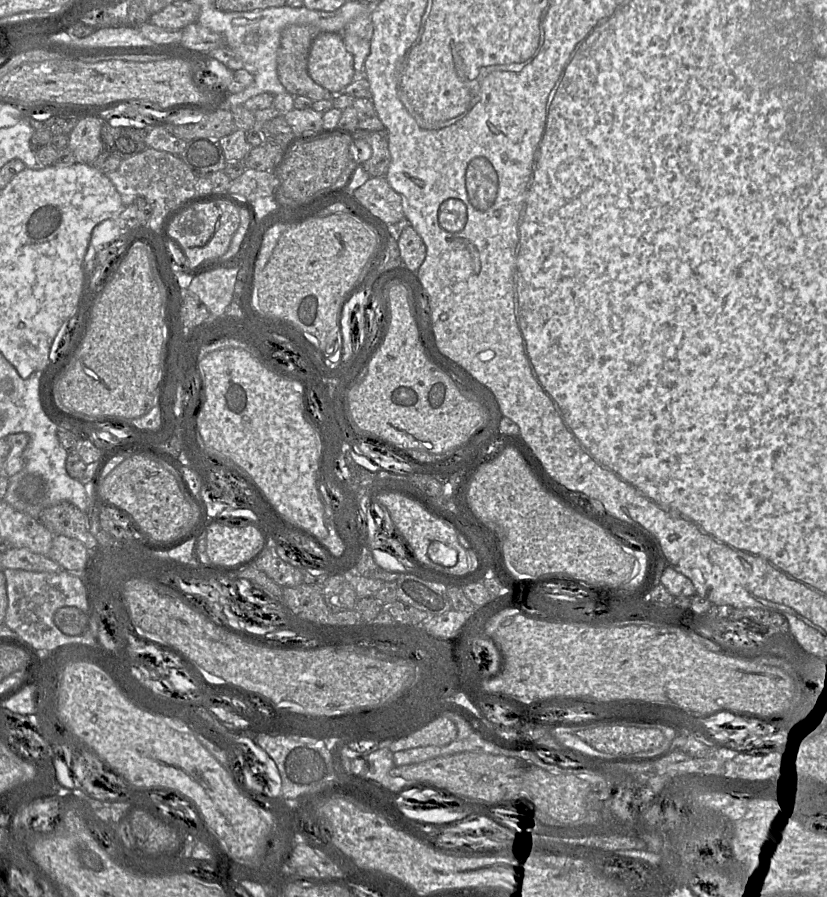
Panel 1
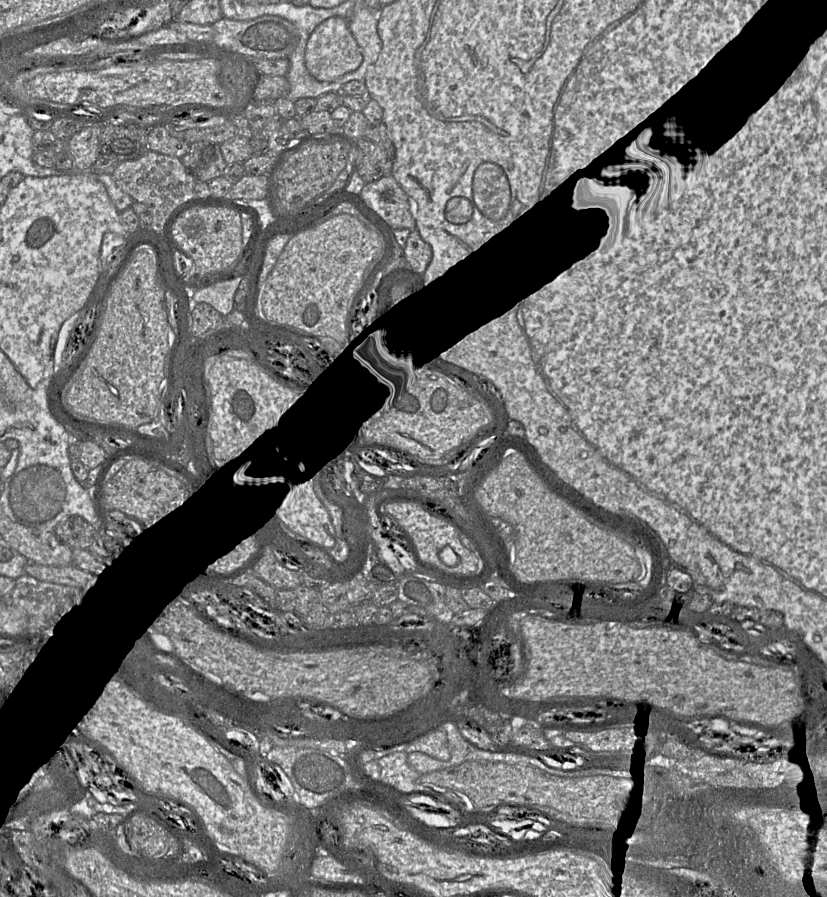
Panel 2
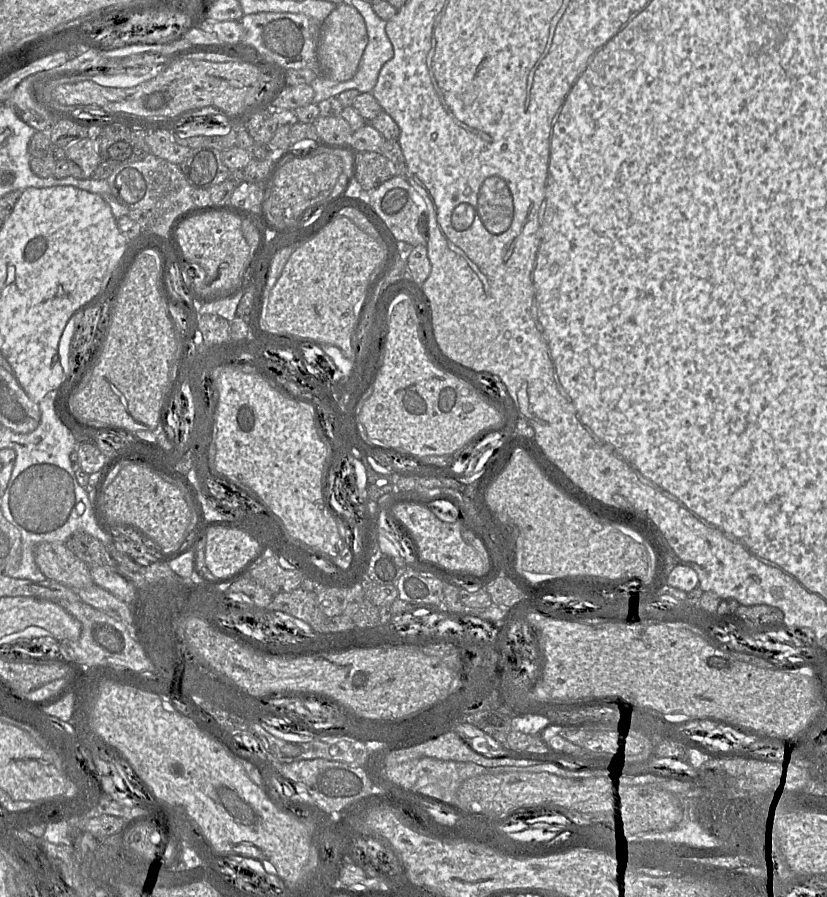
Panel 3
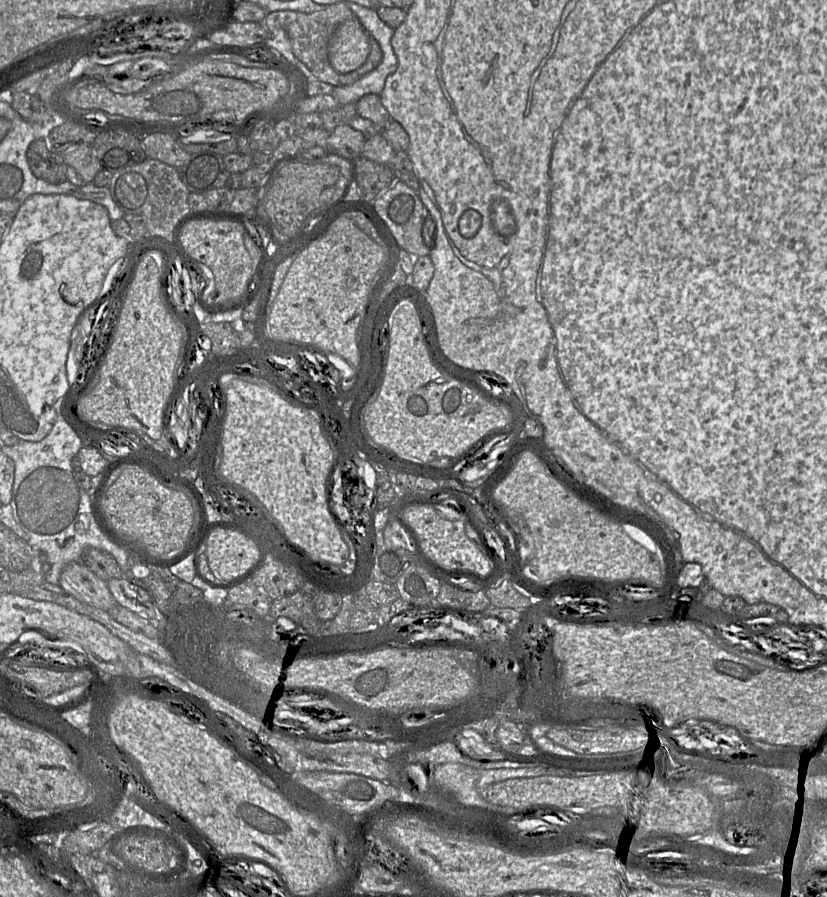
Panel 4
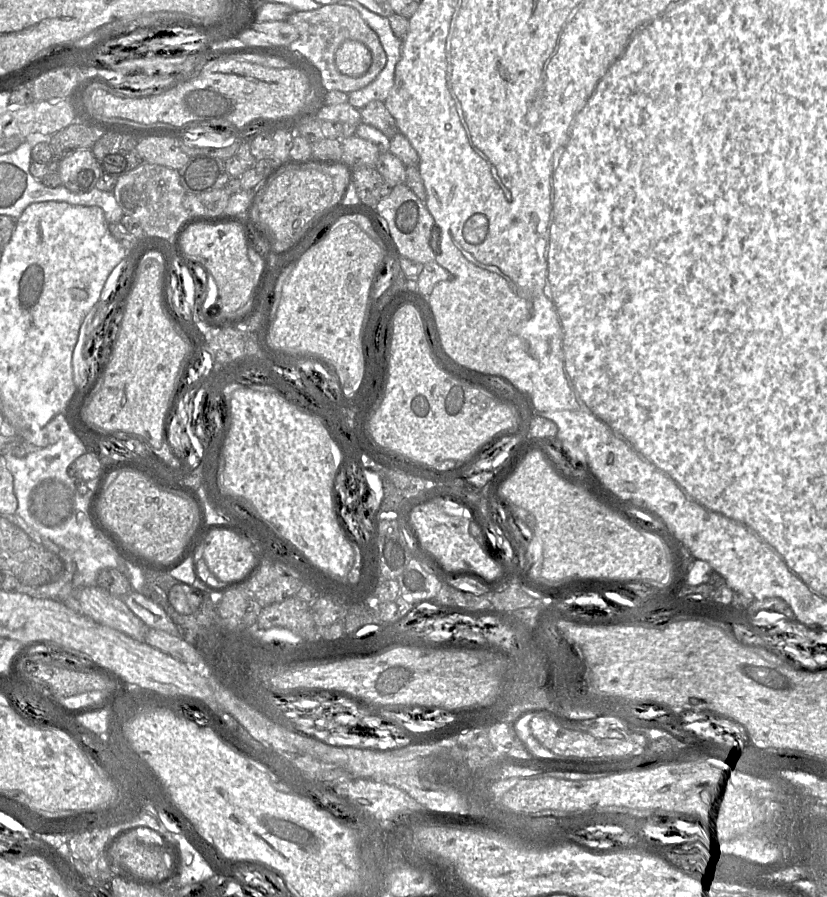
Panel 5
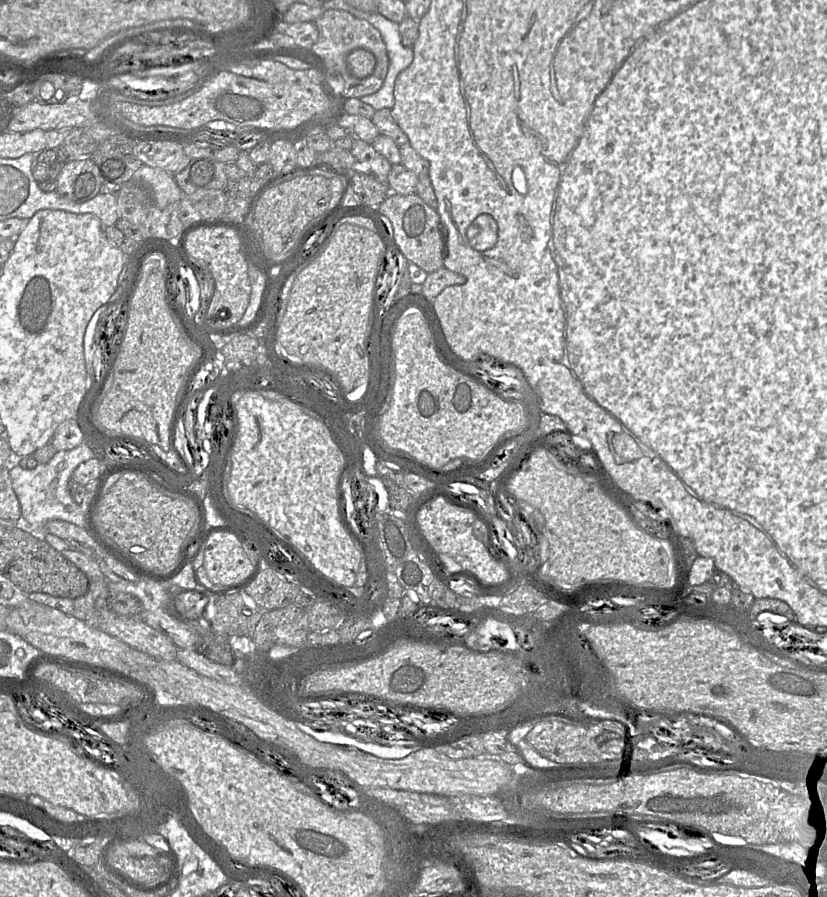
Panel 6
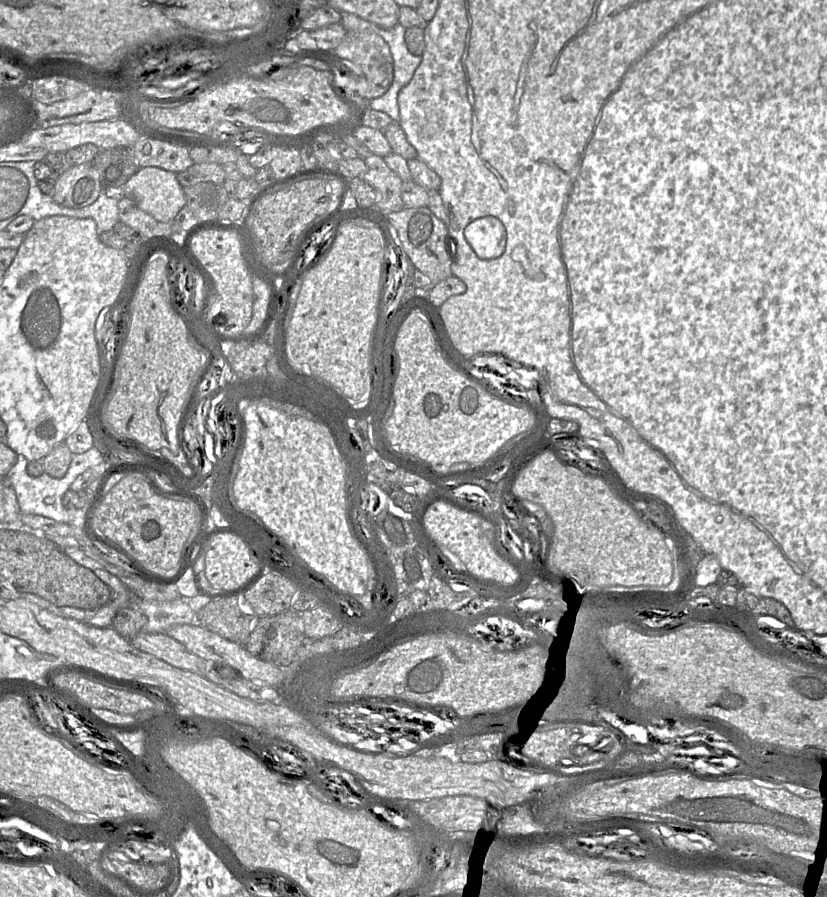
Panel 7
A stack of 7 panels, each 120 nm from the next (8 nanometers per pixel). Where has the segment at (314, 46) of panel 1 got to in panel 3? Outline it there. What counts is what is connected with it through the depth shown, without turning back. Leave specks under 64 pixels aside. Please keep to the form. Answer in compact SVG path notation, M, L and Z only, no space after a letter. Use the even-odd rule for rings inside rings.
M349 2L337 5L320 26L317 46L320 75L336 81L351 79L357 72L367 44L368 34L366 24L359 11Z

